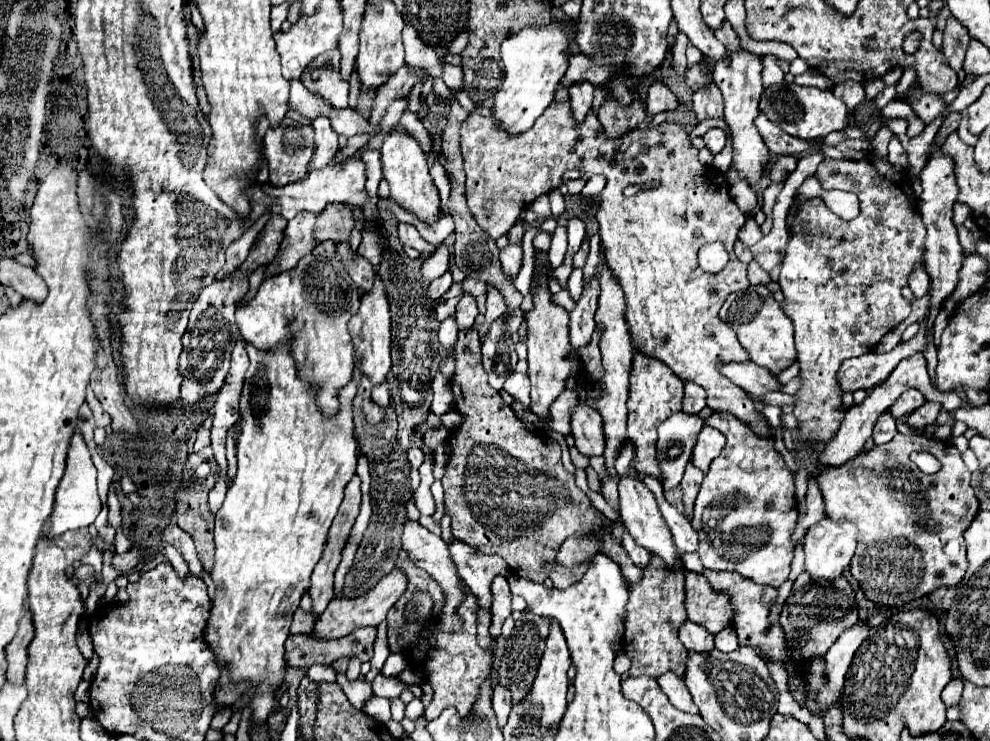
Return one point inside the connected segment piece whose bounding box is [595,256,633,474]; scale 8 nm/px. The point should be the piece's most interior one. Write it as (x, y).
(616, 348)

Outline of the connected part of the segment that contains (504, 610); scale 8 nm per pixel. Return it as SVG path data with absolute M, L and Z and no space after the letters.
M497 576L493 580L493 606L491 606L491 614L493 614L493 622L491 622L491 636L499 638L501 636L501 626L503 622L511 616L511 592L509 592L509 584L505 576Z

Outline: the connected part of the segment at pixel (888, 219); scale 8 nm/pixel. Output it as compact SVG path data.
M867 154L863 160L823 160L815 176L825 190L837 188L857 194L861 214L853 220L843 220L833 214L821 198L803 204L795 202L789 210L793 236L783 258L779 286L785 296L781 308L795 326L801 388L795 394L793 416L799 422L799 442L805 446L823 446L839 430L843 420L843 390L837 384L841 362L871 352L887 332L897 328L909 316L911 304L901 296L901 286L907 284L907 276L913 268L923 264L925 240L925 228L917 212L917 196L913 194L909 176L903 170L893 168L887 160L881 160L875 154Z

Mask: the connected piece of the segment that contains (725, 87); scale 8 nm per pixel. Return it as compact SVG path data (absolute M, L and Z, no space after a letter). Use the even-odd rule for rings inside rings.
M745 50L729 54L729 64L725 64L723 60L719 60L713 68L715 74L715 84L719 86L721 94L723 94L723 102L725 102L725 112L723 112L723 120L729 126L731 132L731 140L733 140L733 160L731 160L731 168L735 168L739 172L739 176L743 180L749 182L749 186L755 186L761 178L761 174L765 172L765 166L769 162L769 150L765 146L765 142L761 140L753 120L759 114L759 96L763 92L763 84L761 84L761 60L755 54L749 54Z

